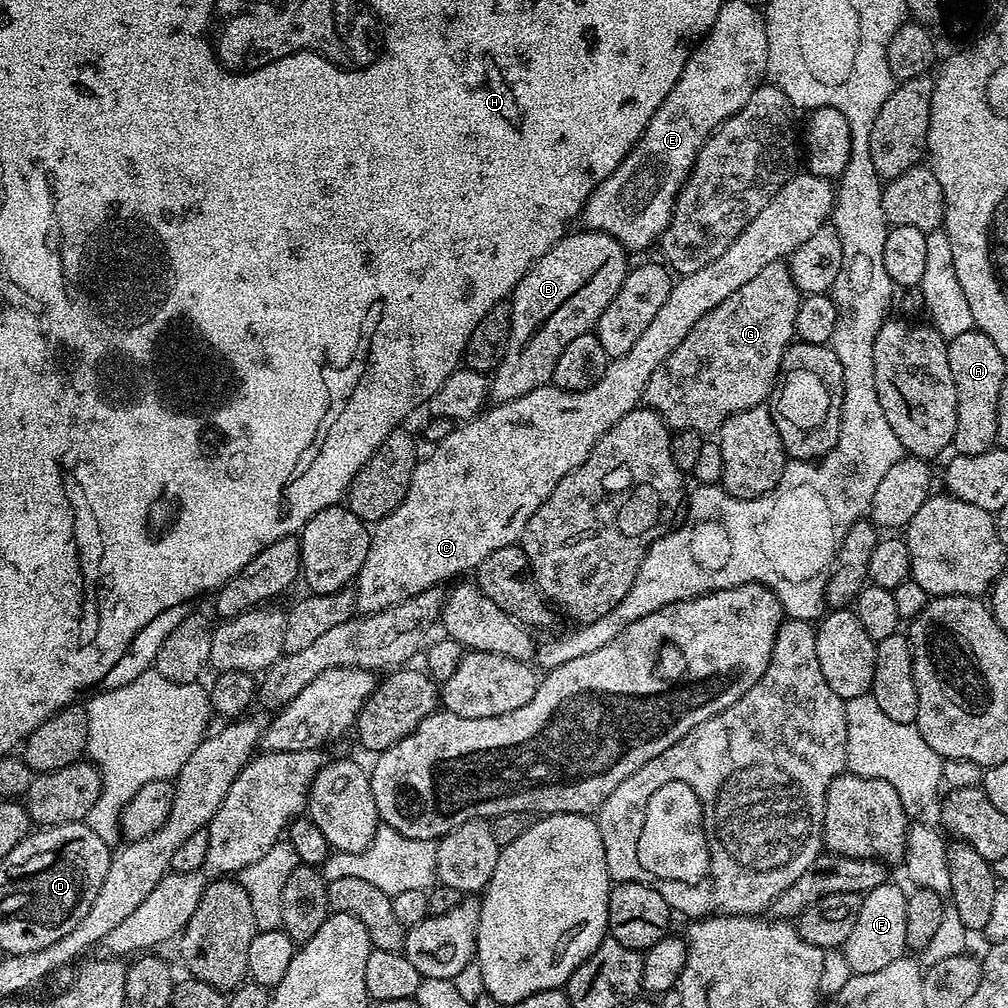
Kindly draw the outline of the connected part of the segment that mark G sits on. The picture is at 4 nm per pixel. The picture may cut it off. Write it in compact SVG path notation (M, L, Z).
M770 262L746 286L718 302L682 338L682 346L650 374L643 403L655 410L669 429L701 434L715 433L726 418L742 410L761 407L775 389L780 363L796 335L801 299L787 263Z

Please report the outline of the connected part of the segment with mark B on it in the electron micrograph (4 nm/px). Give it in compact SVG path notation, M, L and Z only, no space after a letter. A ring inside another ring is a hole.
M591 230L579 231L565 234L516 283L516 288L510 297L512 305L510 342L506 346L506 354L502 362L490 376L490 396L493 401L503 402L522 398L522 394L530 394L530 390L551 385L554 366L558 366L558 358L562 355L562 350L566 350L566 346L570 346L570 342L574 342L578 334L593 331L602 310L610 306L610 298L618 294L618 286L622 286L630 267L629 253L610 234Z

